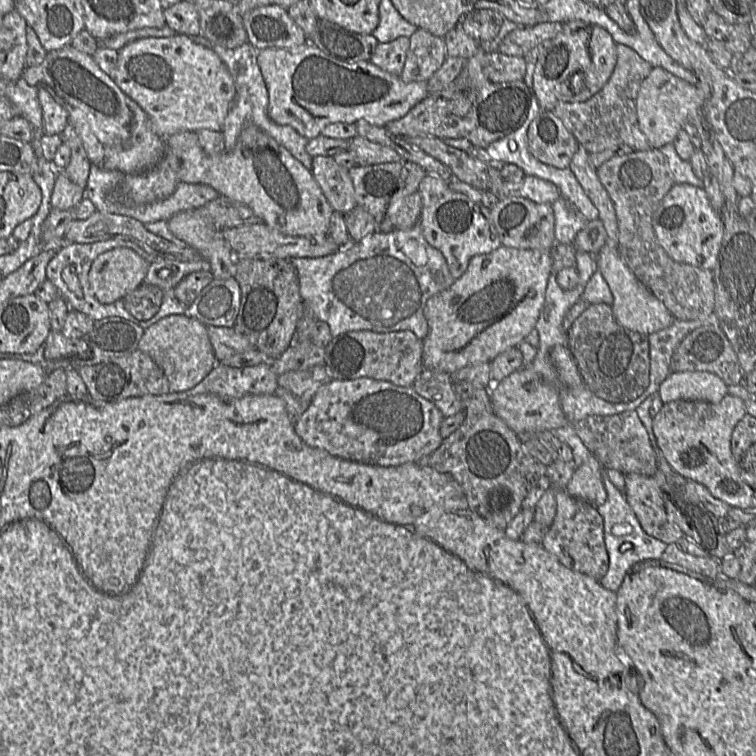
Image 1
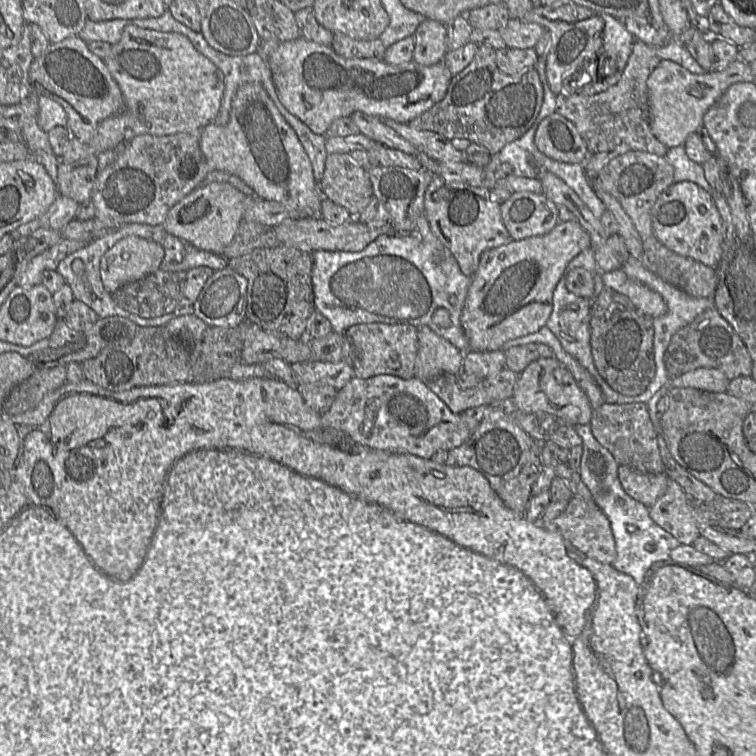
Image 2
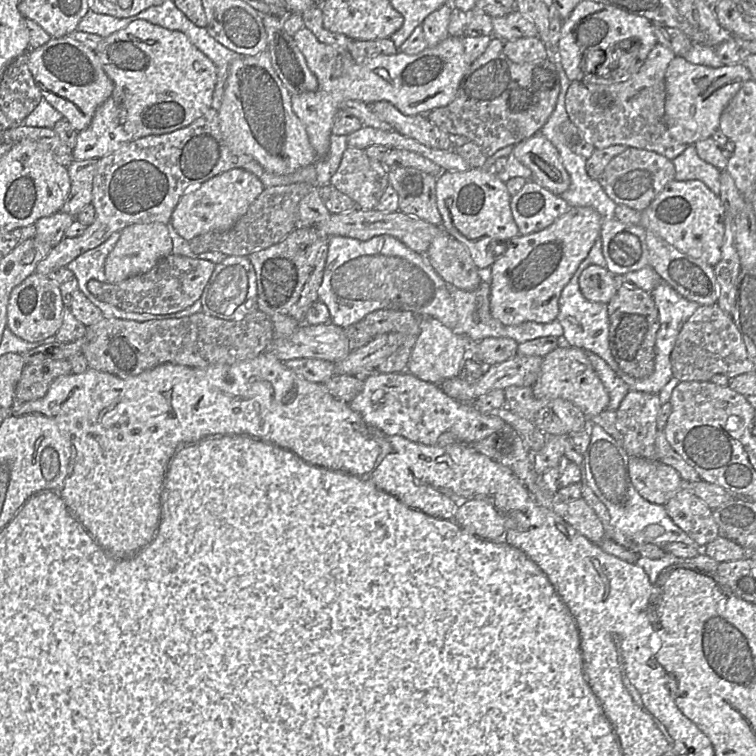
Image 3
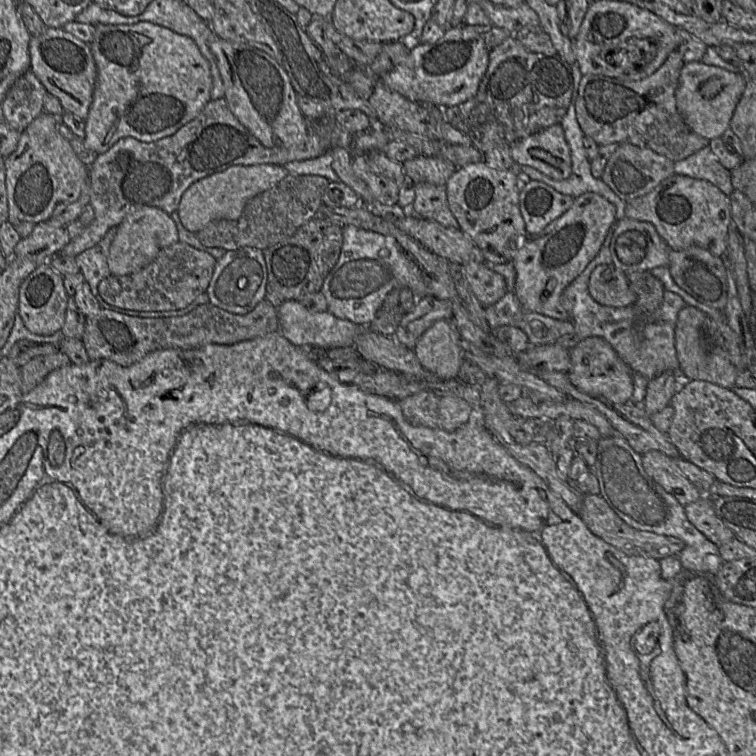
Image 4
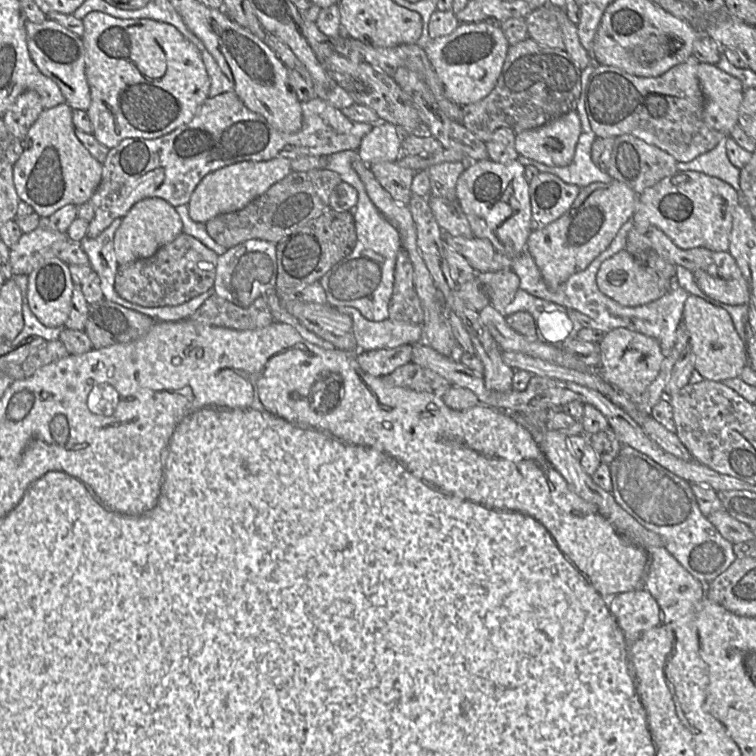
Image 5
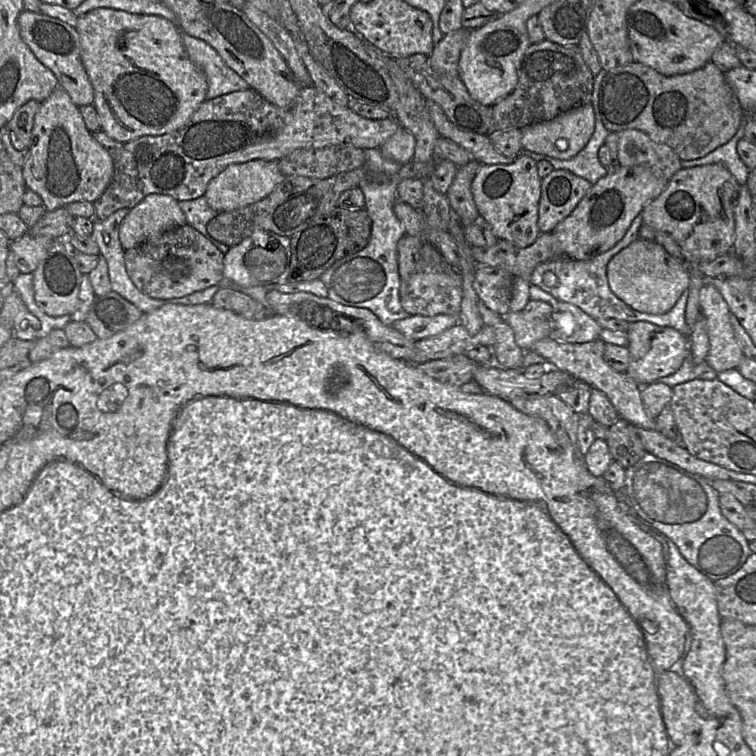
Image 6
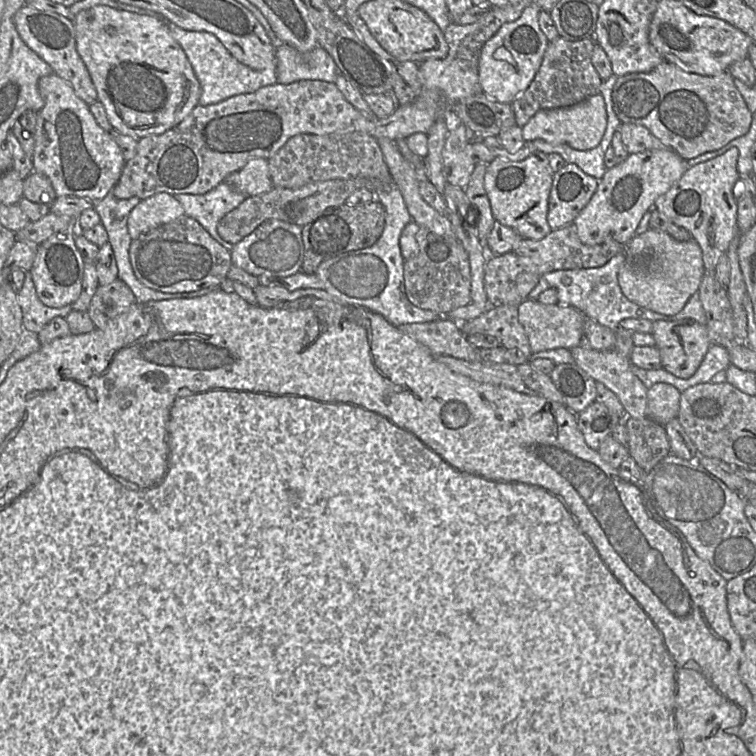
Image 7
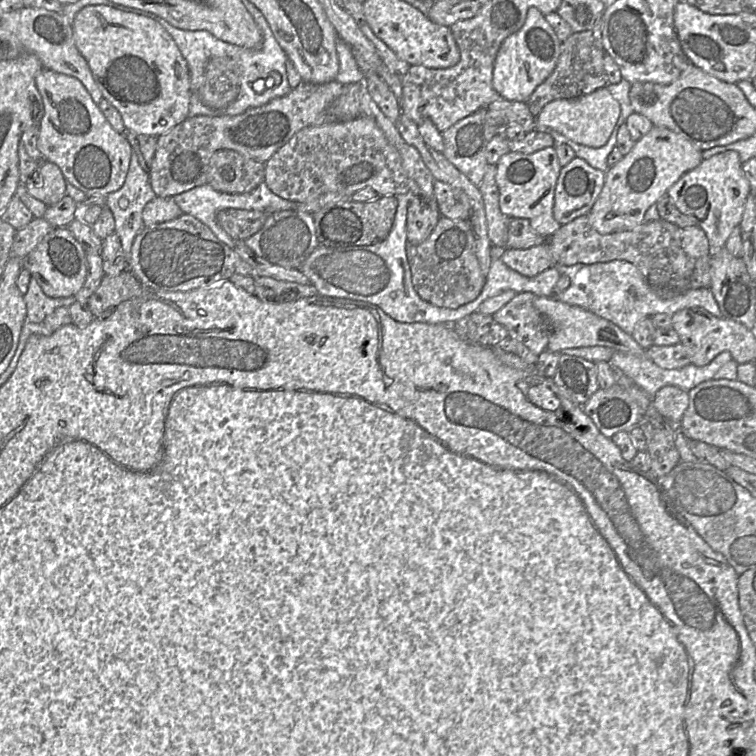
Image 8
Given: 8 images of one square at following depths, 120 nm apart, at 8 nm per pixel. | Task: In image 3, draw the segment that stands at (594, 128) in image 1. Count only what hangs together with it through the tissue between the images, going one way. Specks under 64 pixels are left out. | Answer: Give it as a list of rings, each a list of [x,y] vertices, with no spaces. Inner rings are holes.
[[[658,43],[637,73],[624,82],[599,85],[572,81],[565,96],[569,120],[583,132],[596,150],[625,145],[653,151],[673,160],[689,146],[673,139],[665,123],[665,73],[675,57],[673,51]]]

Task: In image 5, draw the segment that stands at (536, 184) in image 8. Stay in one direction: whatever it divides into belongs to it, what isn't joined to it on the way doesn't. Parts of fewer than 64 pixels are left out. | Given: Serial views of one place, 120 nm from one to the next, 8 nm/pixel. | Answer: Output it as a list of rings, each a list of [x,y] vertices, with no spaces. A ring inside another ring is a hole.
[[[490,159],[468,162],[456,184],[457,201],[469,221],[473,236],[489,240],[500,254],[509,258],[516,258],[525,251],[527,240],[533,231],[529,183],[525,179],[524,171],[525,166],[517,160],[506,164],[495,163]]]

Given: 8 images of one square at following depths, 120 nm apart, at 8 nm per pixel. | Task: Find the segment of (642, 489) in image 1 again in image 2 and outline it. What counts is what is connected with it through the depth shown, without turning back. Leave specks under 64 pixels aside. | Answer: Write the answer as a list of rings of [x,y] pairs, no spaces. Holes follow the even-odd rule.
[[[673,480],[662,496],[649,507],[650,518],[683,545],[692,545],[700,536],[694,516],[694,500]]]

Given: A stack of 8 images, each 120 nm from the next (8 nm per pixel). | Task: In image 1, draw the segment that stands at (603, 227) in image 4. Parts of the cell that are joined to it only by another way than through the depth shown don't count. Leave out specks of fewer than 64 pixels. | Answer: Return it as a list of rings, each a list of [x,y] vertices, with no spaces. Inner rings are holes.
[[[498,249],[474,256],[466,272],[453,285],[432,296],[424,308],[429,332],[423,339],[423,369],[450,375],[473,364],[492,362],[506,350],[517,347],[535,329],[545,303],[548,279],[552,269],[551,249]]]

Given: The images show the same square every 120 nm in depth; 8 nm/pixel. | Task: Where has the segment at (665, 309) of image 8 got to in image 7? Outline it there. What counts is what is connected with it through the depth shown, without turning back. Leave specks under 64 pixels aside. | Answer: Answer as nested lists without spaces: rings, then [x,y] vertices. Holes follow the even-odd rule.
[[[625,253],[611,258],[605,265],[598,268],[567,269],[545,273],[543,277],[549,288],[557,290],[558,303],[563,306],[572,306],[580,310],[586,317],[608,327],[616,332],[619,324],[625,319],[647,319],[651,321],[676,321],[691,319],[700,324],[706,323],[706,316],[700,301],[699,292],[696,292],[677,314],[667,316],[641,307],[630,301],[622,292],[618,283],[618,272],[626,262]]]

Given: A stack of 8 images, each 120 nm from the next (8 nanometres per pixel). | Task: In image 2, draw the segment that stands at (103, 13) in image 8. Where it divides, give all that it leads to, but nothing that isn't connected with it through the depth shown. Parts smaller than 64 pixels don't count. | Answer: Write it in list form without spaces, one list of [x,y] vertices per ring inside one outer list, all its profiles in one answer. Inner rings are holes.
[[[130,24],[124,27],[120,40],[111,46],[103,62],[122,92],[124,109],[102,120],[90,143],[82,143],[71,136],[62,155],[58,157],[60,162],[73,163],[90,155],[97,156],[106,150],[114,150],[120,143],[127,143],[139,135],[165,136],[202,130],[215,120],[225,89],[224,75],[213,62],[195,49],[186,36],[175,32],[144,29]]]

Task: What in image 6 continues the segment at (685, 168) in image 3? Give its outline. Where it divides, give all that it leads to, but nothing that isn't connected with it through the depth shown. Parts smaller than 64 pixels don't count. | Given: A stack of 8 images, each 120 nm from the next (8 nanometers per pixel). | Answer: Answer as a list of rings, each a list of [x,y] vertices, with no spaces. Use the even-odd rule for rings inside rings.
[[[744,121],[742,122],[737,133],[729,142],[715,149],[714,151],[702,158],[696,160],[682,161],[682,169],[704,166],[709,164],[722,164],[736,178],[740,186],[745,185],[748,180],[750,169],[748,169],[748,167],[742,161],[737,152],[737,144],[739,140],[741,140],[743,137]]]

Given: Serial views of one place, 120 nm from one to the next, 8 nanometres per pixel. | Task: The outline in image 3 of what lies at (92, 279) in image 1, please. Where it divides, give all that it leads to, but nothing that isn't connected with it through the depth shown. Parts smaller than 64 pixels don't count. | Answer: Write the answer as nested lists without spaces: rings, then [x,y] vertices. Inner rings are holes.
[[[162,223],[132,224],[121,236],[105,261],[106,282],[118,284],[128,278],[150,271],[161,259],[172,253],[173,242],[168,227]]]

